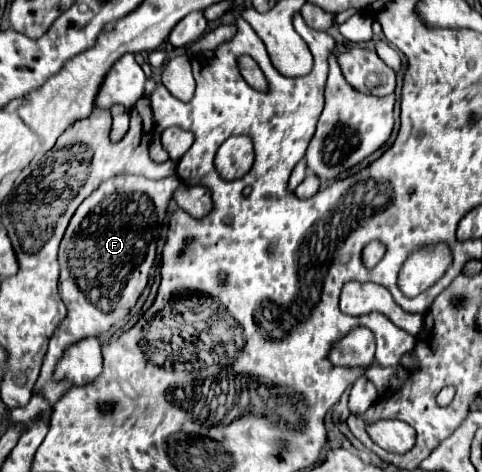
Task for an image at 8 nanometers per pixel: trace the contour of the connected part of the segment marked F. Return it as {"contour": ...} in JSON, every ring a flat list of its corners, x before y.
{"contour":[[127,174,115,176,85,198,73,214,59,246,59,294,67,306,67,316,51,336,41,376,35,384,35,392,43,392,49,404,55,404,61,394,71,388,69,382,55,384,51,380,63,350,81,338,107,332,135,306,155,260,155,246,165,220,167,204,179,184,179,176,167,176,163,180]]}

